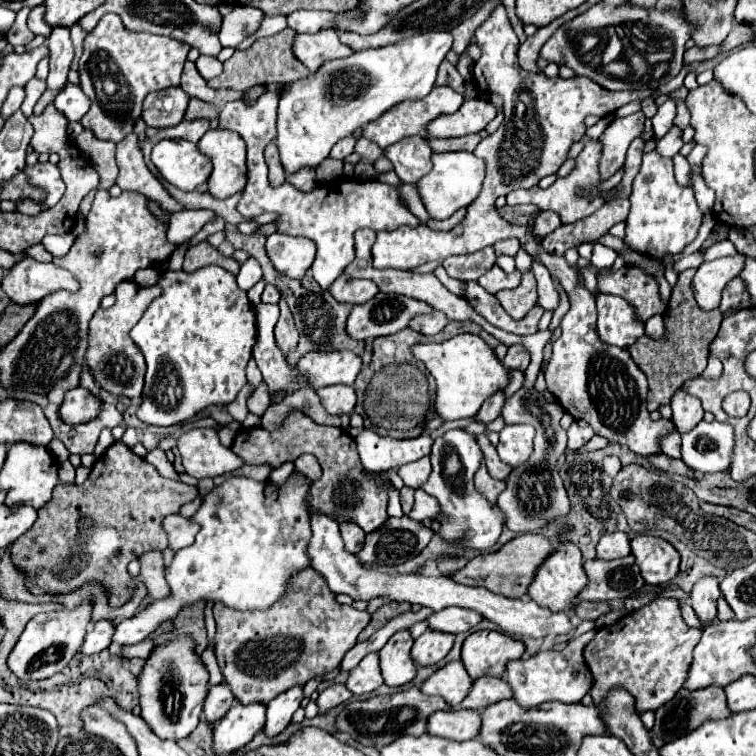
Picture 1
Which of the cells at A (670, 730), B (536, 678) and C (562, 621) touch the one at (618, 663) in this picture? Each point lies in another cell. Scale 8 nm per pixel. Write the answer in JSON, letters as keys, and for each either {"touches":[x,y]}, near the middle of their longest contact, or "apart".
{"A":{"touches":[669,700]},"B":{"touches":[583,656]},"C":"apart"}

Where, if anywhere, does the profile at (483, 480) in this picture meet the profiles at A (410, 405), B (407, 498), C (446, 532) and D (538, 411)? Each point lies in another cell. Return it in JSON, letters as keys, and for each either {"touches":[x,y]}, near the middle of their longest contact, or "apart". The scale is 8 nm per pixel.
{"A":"apart","B":"apart","C":{"touches":[478,491]},"D":{"touches":[501,492]}}

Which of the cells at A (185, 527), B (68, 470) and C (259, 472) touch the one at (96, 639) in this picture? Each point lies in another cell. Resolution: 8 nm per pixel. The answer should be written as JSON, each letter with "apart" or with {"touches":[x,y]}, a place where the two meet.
{"A":{"touches":[194,537]},"B":"apart","C":{"touches":[250,476]}}

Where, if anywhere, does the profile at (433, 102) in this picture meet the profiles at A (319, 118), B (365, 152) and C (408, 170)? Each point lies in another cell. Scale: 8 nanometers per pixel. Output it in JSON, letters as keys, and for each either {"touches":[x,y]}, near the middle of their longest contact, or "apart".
{"A":{"touches":[396,104]},"B":{"touches":[373,141]},"C":{"touches":[403,138]}}

